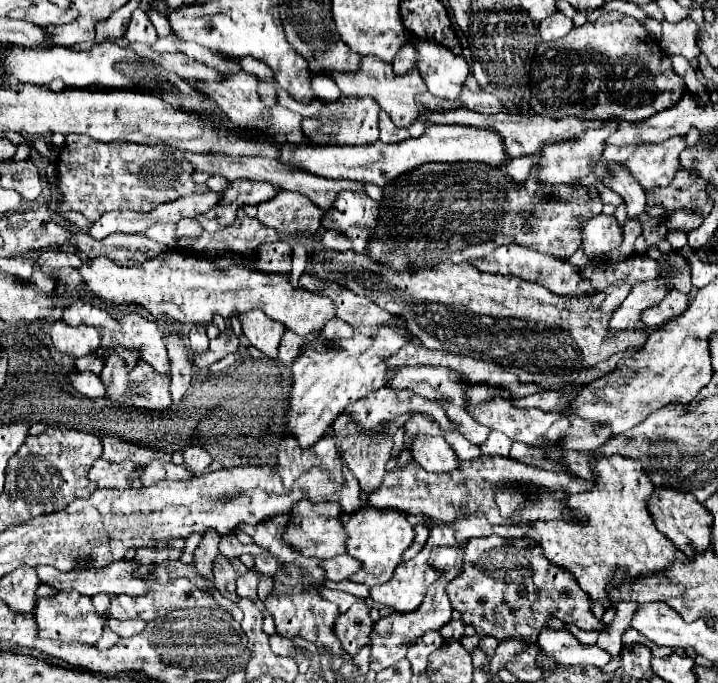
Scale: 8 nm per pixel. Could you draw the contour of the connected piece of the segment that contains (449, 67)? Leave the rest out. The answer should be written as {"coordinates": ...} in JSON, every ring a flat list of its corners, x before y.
{"coordinates":[[410,37,410,43,414,43,418,49,418,71,428,91,440,99,456,99,464,89,466,77,470,75,470,67,464,57,454,57,454,53,446,53,446,49,442,49,442,45,434,45,434,41,414,41,414,37]]}

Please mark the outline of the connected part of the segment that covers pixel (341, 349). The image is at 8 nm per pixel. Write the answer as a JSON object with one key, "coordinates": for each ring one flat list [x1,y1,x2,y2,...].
{"coordinates":[[384,327,376,337,354,333,354,337,350,339,336,341,336,347,326,353,302,347,302,353,292,363,292,391,288,397,284,435,298,439,302,449,308,449,316,441,320,441,338,413,342,413,354,401,386,385,386,365,382,359,394,355,406,343,408,335,404,331,392,331]]}

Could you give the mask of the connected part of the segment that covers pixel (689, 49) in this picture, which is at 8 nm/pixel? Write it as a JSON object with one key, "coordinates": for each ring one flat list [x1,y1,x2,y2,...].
{"coordinates":[[686,17,680,23,662,23,660,47,668,55,682,55,688,61,700,55,698,49,698,25]]}

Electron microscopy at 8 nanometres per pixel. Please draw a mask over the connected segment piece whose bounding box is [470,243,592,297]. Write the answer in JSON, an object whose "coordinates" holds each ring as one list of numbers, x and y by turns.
{"coordinates":[[516,243,510,245,500,245,494,249,494,253,490,253,488,257,480,257,470,261,476,269,486,271,486,273,500,273,500,275,514,275,518,279,524,279,528,283,538,283,546,289,550,289,556,295,562,297,584,297,588,293,592,293,592,285,582,281,582,277,578,277,578,269,570,263,562,263,550,255,544,255,540,251,534,251,530,247,522,247]]}

